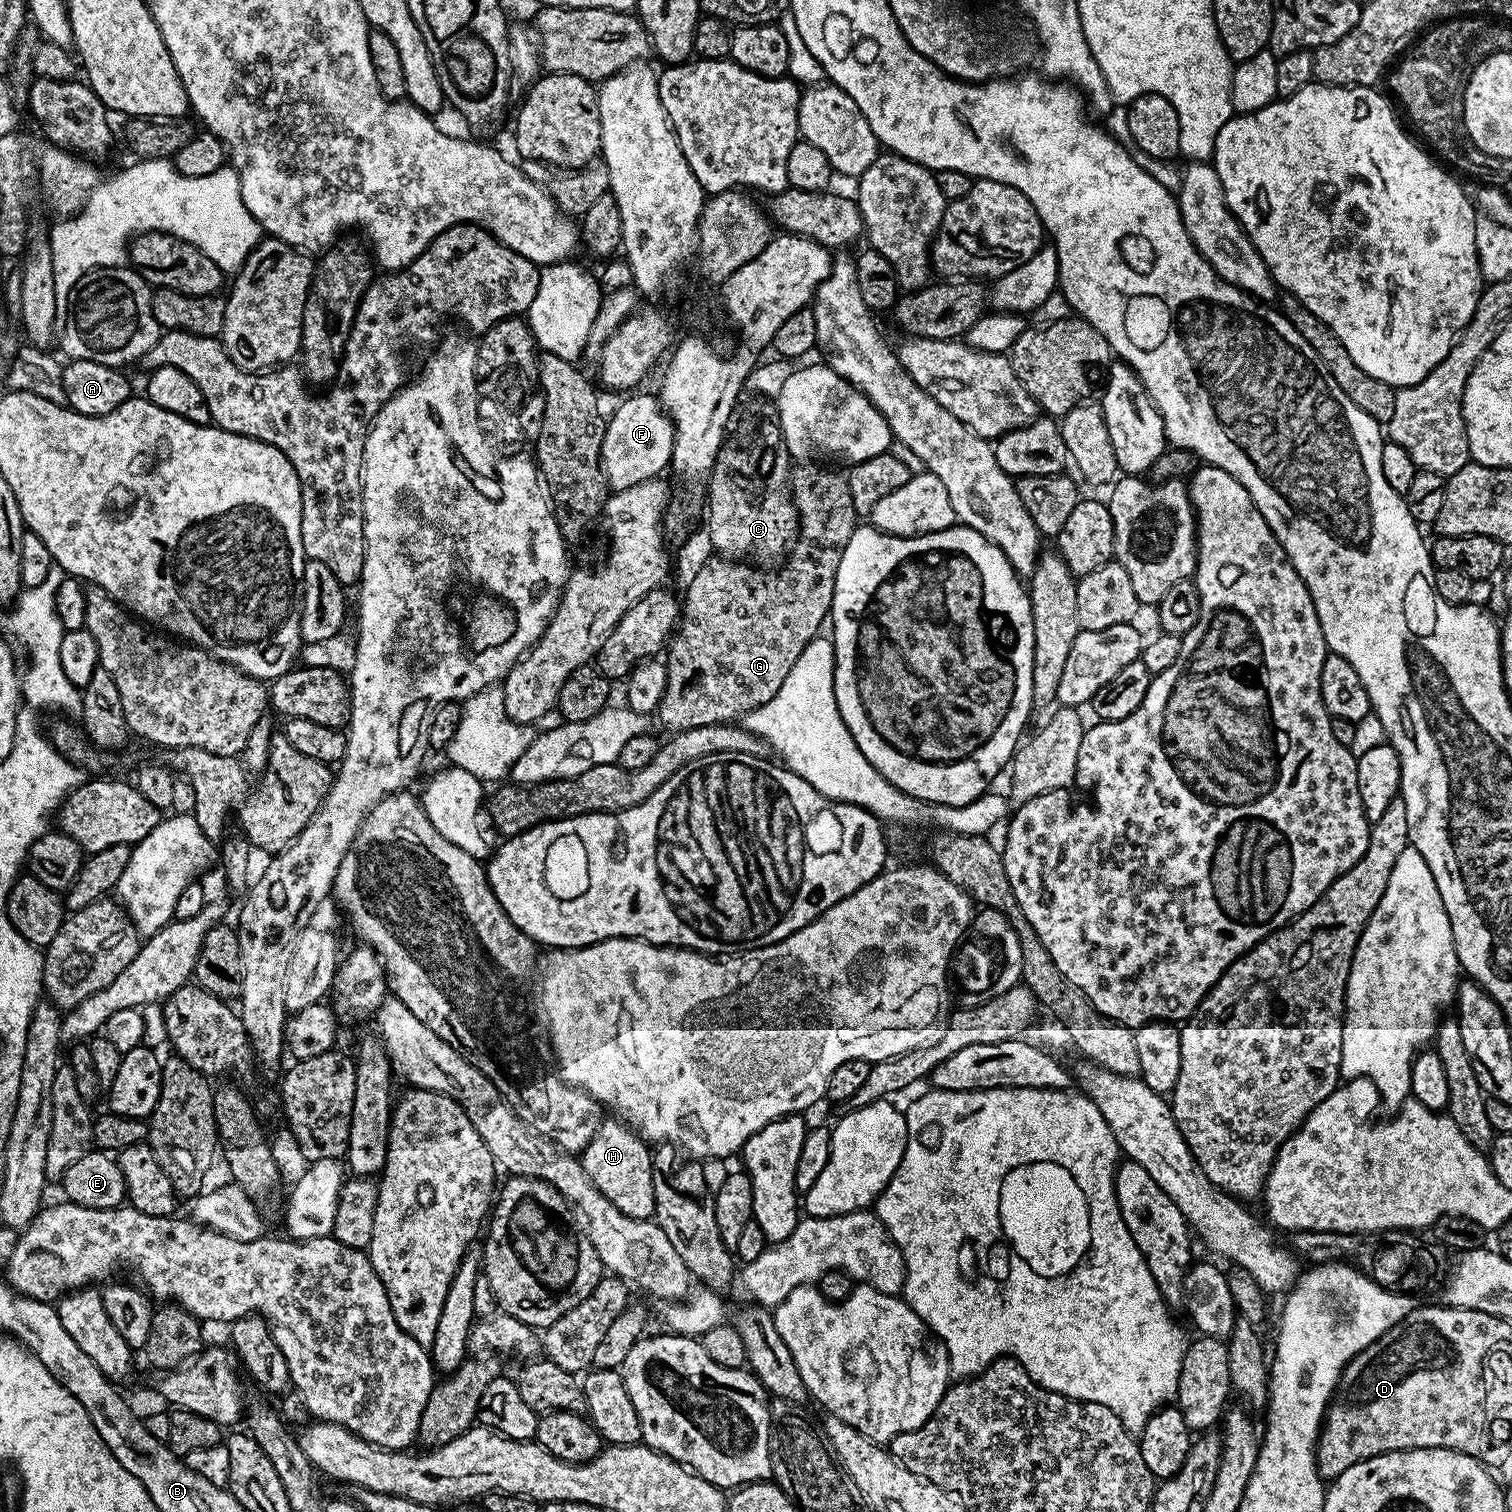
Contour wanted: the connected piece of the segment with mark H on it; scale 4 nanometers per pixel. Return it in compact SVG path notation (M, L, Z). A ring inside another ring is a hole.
M608 1118L596 1129L594 1138L584 1147L579 1157L580 1165L586 1170L590 1182L622 1210L635 1220L649 1219L655 1213L654 1178L652 1177L653 1149L644 1141L635 1128L619 1118Z

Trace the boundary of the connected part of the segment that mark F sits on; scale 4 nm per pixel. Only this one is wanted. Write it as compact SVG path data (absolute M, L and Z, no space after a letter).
M655 395L632 396L629 400L622 401L617 406L616 413L607 417L602 438L602 450L600 451L600 465L609 489L612 492L621 492L630 486L638 486L647 480L657 479L661 475L660 471L671 465L675 433L676 431L672 428L672 419L661 408L659 399Z

